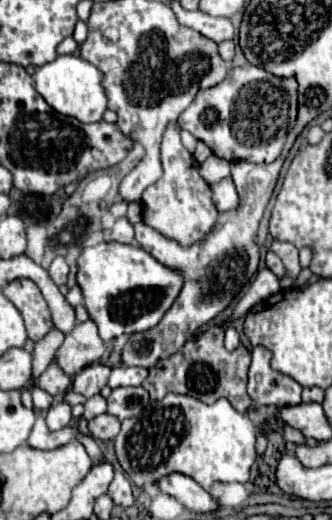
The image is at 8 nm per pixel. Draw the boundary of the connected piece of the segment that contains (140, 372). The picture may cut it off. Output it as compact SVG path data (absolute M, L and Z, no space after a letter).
M118 366L112 370L108 386L110 388L120 388L120 386L140 386L144 378L148 376L148 370L136 368L136 366Z

